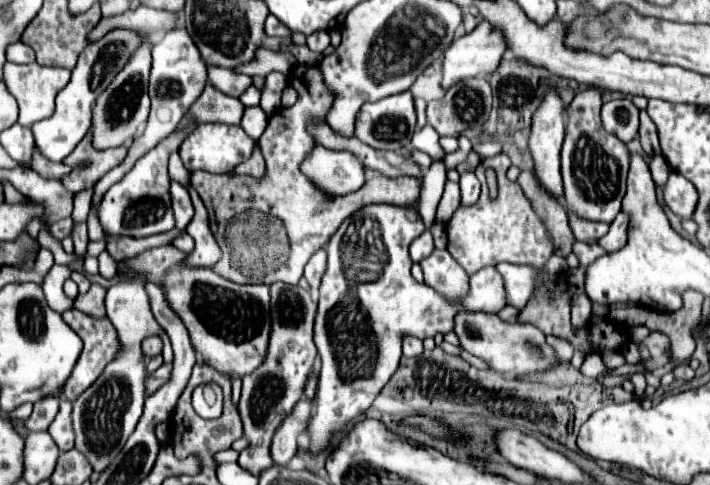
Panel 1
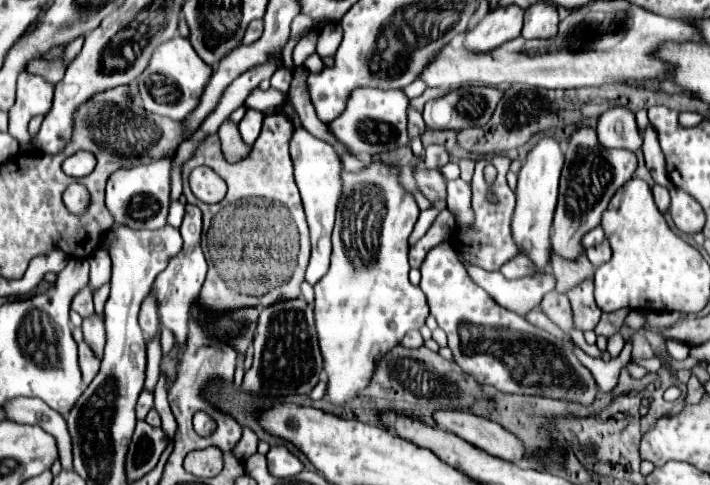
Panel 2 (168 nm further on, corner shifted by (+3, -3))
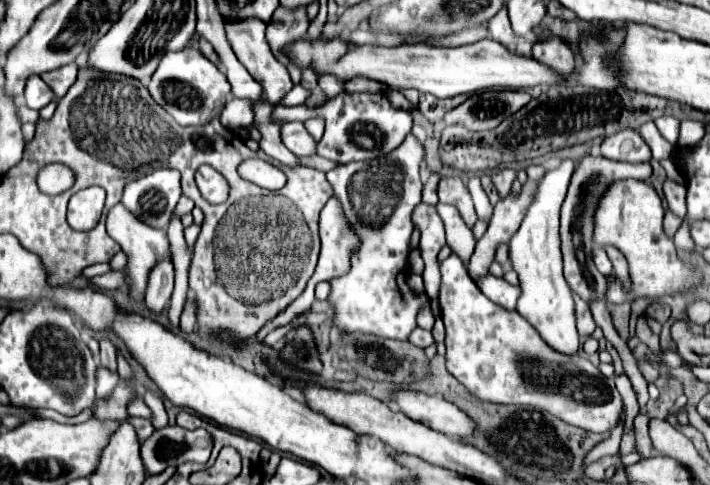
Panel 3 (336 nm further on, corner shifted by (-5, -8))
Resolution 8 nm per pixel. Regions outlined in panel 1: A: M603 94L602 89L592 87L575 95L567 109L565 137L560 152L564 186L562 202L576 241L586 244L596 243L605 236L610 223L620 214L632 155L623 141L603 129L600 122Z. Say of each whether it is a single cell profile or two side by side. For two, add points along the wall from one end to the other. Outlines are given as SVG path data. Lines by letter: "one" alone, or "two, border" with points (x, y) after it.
A: two, border (568, 215), (573, 214), (584, 219), (602, 221), (609, 224)

